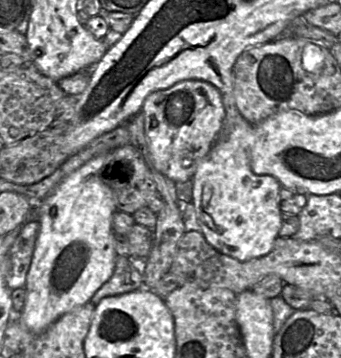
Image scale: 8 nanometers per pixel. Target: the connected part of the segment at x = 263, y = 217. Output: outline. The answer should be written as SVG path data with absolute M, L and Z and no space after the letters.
M240 117L229 136L214 143L192 177L192 204L197 229L214 249L238 261L249 261L267 255L281 228L282 185L275 177L257 175L251 169L253 127Z

